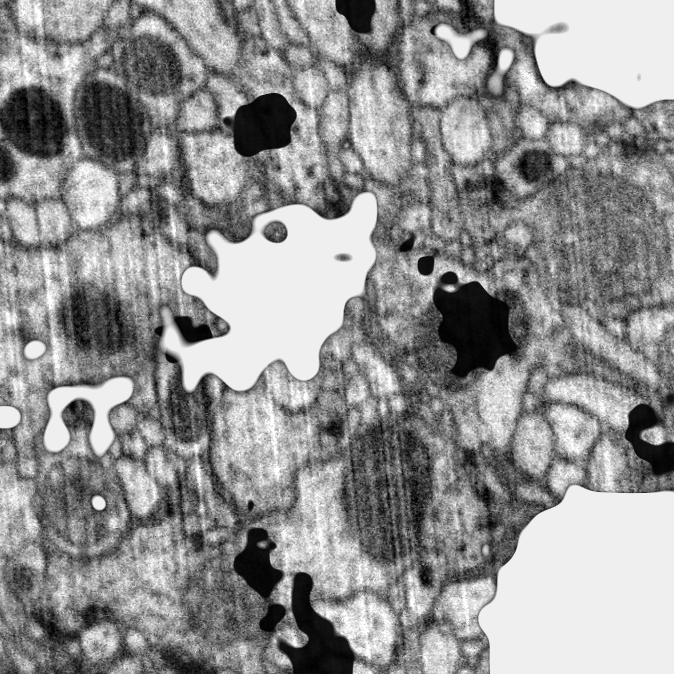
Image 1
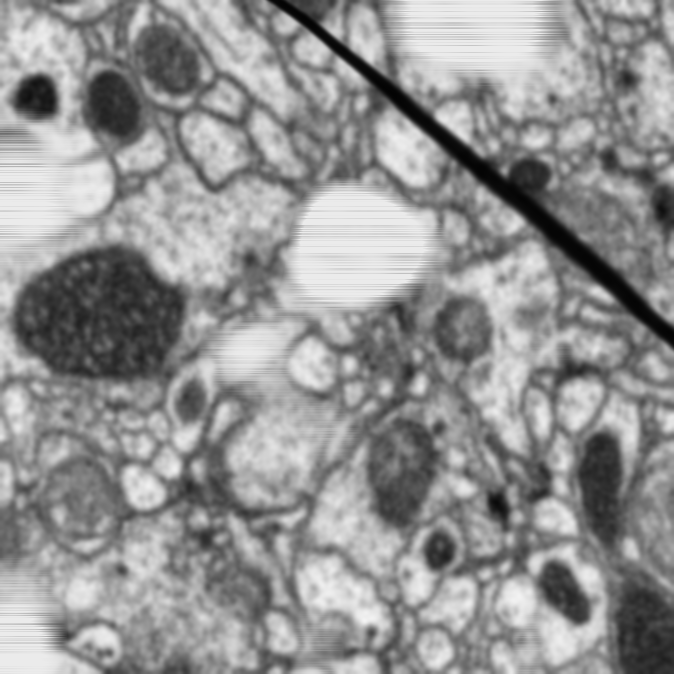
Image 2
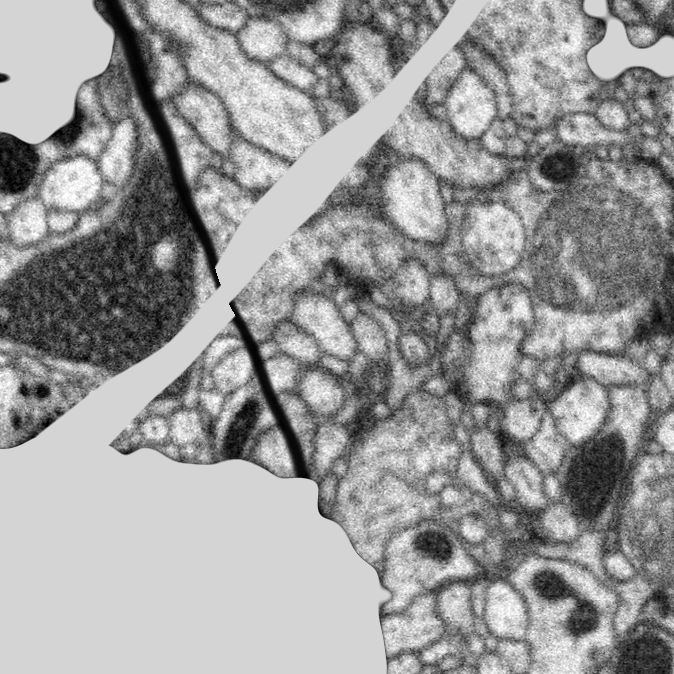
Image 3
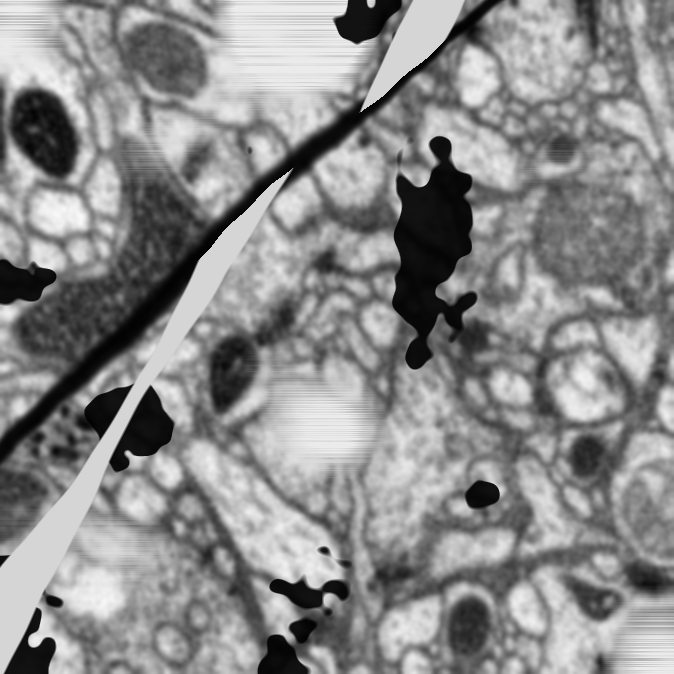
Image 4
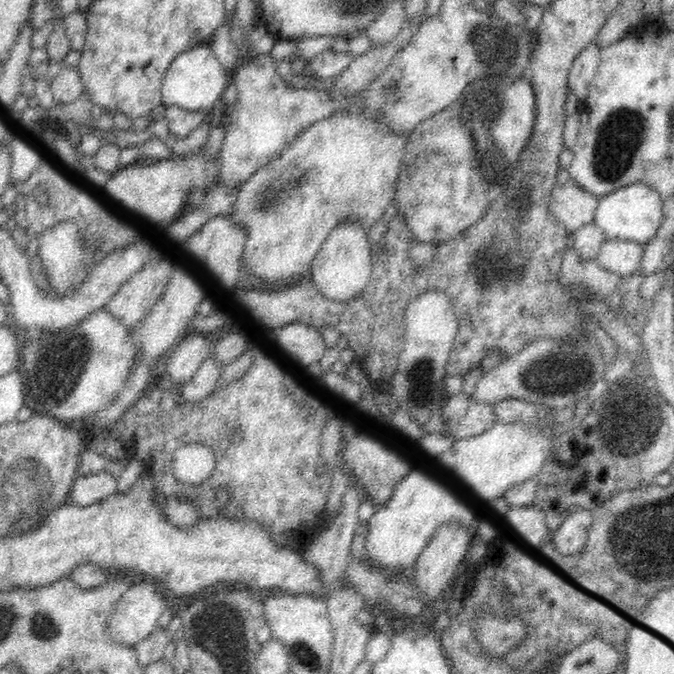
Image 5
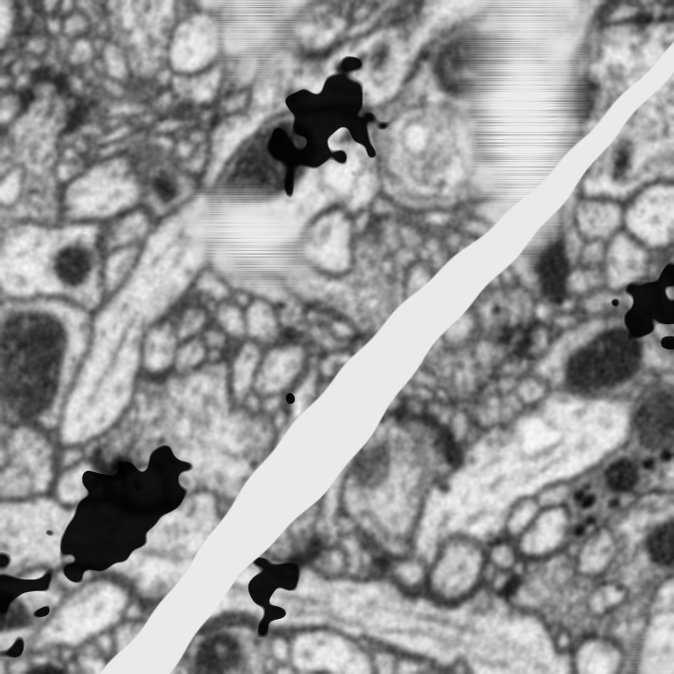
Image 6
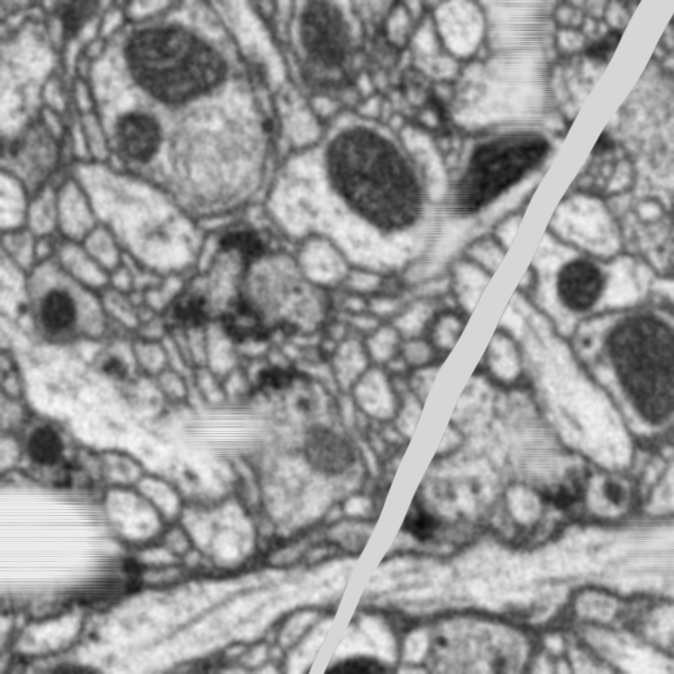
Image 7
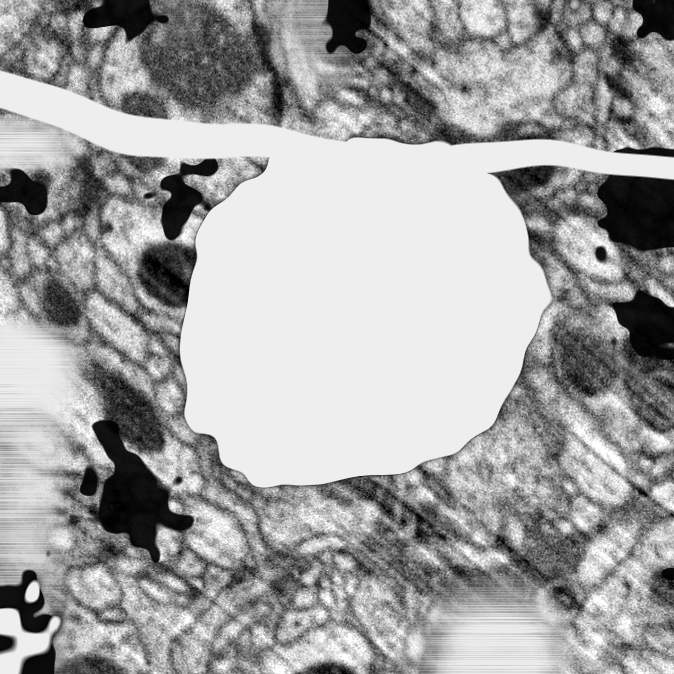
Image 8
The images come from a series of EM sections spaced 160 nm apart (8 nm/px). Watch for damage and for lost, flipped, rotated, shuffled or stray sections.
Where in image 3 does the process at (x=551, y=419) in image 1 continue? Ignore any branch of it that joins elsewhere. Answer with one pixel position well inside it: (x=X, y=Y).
(x=581, y=408)

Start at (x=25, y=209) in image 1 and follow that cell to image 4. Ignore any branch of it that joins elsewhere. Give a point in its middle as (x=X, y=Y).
(x=47, y=259)

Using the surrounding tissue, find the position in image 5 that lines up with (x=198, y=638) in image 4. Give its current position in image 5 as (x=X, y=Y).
(x=500, y=619)

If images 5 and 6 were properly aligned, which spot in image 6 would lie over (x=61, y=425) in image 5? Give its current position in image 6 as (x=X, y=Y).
(x=48, y=432)

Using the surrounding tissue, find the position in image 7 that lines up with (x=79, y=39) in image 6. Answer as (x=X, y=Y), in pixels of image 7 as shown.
(x=575, y=35)

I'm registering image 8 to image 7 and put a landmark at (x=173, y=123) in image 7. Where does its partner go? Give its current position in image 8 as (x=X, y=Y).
(x=189, y=113)

